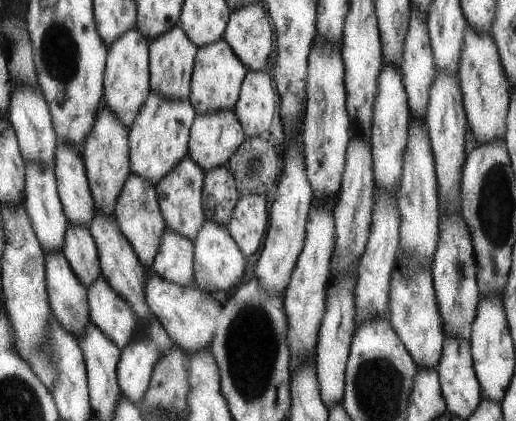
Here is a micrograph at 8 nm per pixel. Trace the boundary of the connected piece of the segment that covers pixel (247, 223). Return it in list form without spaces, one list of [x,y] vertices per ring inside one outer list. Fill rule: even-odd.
[[[253,194],[238,197],[230,220],[225,224],[228,234],[238,245],[245,259],[256,252],[260,239],[266,234],[267,226],[266,197]]]

